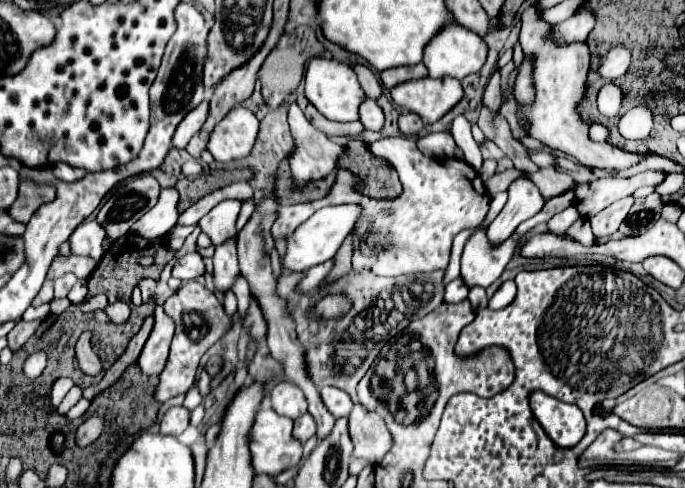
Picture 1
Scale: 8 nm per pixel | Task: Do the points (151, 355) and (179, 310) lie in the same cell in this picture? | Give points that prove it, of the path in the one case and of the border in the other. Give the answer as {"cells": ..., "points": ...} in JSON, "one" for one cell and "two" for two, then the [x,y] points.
{"cells":"two","points":[[159,377],[166,367],[171,341],[175,334],[173,318],[170,318],[170,315],[165,313],[163,306]]}

